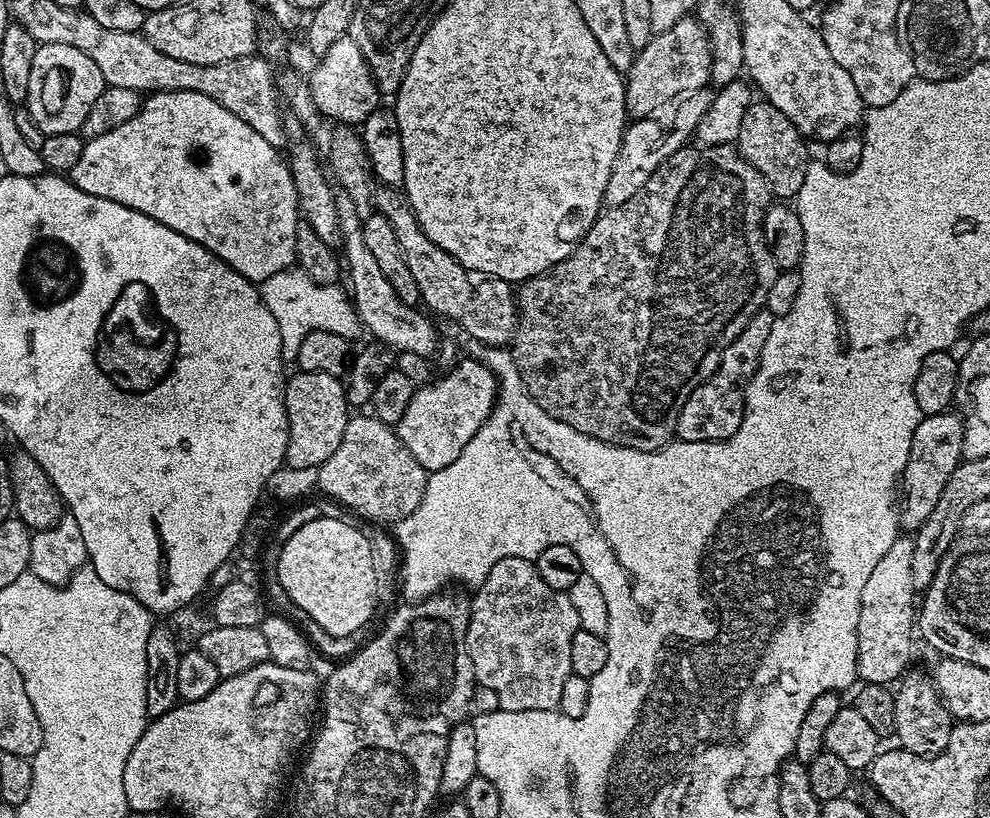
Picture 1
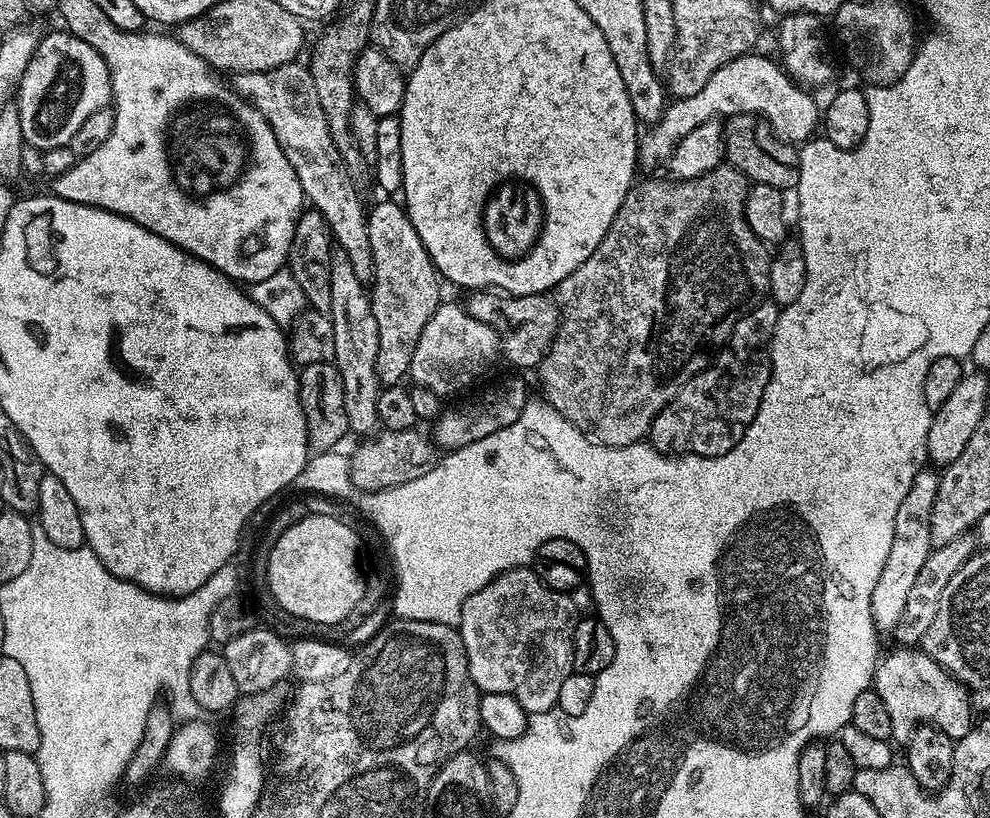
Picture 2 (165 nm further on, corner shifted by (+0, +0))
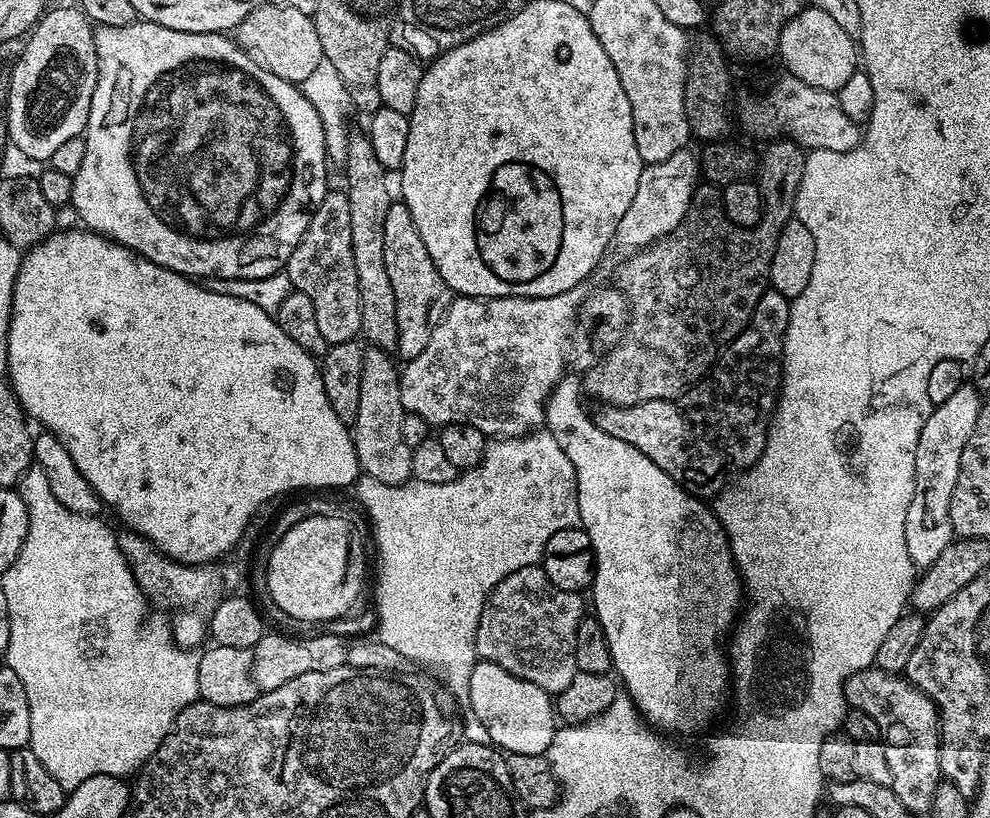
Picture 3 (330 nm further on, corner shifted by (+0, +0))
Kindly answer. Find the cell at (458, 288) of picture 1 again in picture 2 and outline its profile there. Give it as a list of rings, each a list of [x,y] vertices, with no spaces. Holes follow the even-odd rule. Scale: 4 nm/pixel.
[[[484,290],[469,296],[472,297],[466,300],[468,311],[486,321],[496,332],[503,334],[502,346],[505,355],[508,354],[509,362],[516,368],[535,369],[545,353],[551,349],[556,333],[560,331],[562,312],[557,301],[548,294],[507,296],[496,290]]]

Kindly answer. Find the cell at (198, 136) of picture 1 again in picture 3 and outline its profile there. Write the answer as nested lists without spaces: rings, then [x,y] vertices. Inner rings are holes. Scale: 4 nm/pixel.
[[[146,19],[130,26],[99,26],[95,29],[96,34],[96,89],[94,98],[90,102],[90,114],[88,115],[88,127],[83,133],[86,142],[86,155],[82,158],[82,166],[78,166],[75,176],[72,177],[72,203],[71,207],[76,208],[80,215],[79,223],[85,229],[97,232],[99,236],[113,240],[115,244],[129,248],[132,252],[144,256],[150,262],[154,262],[163,268],[169,268],[175,272],[180,272],[189,278],[219,278],[222,280],[245,280],[246,278],[266,278],[270,274],[281,271],[287,265],[290,254],[298,246],[298,242],[306,234],[308,227],[314,223],[312,211],[324,200],[324,195],[328,192],[328,166],[330,159],[324,141],[323,120],[318,116],[318,111],[312,109],[303,95],[298,94],[297,89],[288,80],[280,80],[278,74],[265,72],[262,66],[254,62],[244,53],[243,48],[236,43],[231,35],[222,32],[183,32],[182,30],[170,30],[166,26],[151,24]]]

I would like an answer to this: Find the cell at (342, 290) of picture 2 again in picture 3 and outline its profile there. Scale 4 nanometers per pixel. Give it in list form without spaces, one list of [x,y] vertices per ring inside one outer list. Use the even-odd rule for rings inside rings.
[[[369,347],[365,351],[360,375],[358,418],[350,431],[361,473],[378,478],[378,482],[398,486],[412,480],[412,449],[408,447],[406,438],[402,438],[402,418],[406,413],[400,393],[400,372],[388,356],[387,351],[378,348]]]

